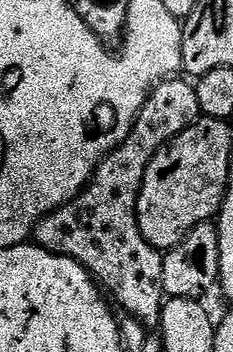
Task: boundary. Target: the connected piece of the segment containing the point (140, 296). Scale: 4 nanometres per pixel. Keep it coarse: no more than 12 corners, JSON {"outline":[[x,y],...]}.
{"outline":[[165,79],[88,186],[34,228],[124,315],[159,328],[164,255],[142,237],[150,161],[201,113]]}

